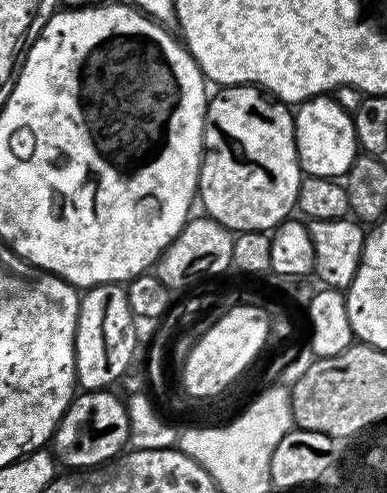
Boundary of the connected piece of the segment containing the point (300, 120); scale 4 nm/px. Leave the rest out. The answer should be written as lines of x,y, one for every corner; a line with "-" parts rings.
331,95
311,97
294,110
295,150
299,167
308,177
346,178
357,156
357,138
352,114
345,112

